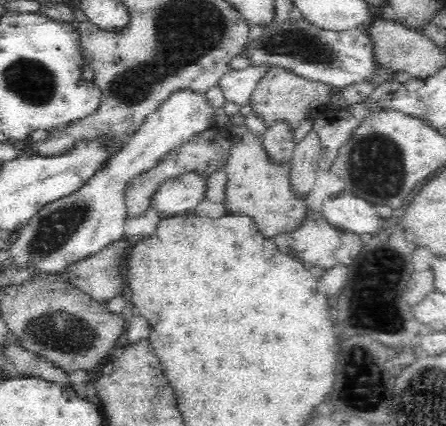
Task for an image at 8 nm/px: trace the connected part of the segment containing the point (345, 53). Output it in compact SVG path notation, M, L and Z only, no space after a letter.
M304 16L298 20L288 18L265 27L260 37L247 44L245 54L250 64L270 63L270 66L290 69L304 79L321 81L336 89L348 88L362 82L373 82L378 86L386 82L395 82L395 89L410 78L400 70L396 71L392 67L384 67L378 63L374 39L366 30L324 29L310 23Z

